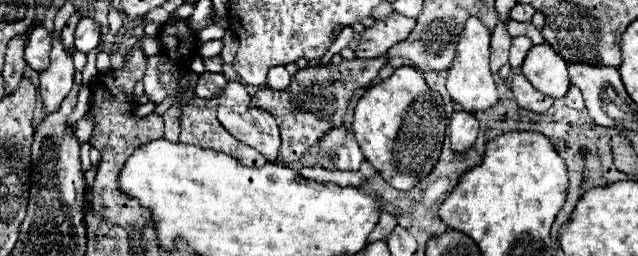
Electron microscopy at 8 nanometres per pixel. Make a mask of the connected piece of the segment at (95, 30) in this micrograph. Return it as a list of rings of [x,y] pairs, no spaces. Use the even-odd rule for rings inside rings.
[[[82,16],[78,26],[76,26],[76,32],[74,32],[74,46],[76,50],[88,54],[90,50],[94,50],[98,44],[100,44],[100,26],[94,18],[88,18],[88,16]]]

